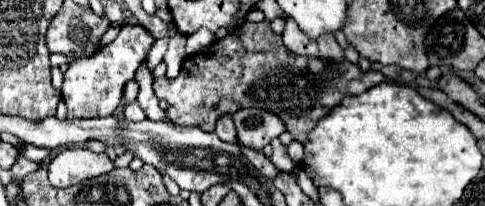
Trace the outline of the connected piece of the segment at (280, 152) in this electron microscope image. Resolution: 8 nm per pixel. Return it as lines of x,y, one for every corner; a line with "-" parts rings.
273,139
271,146
273,148
273,154
270,160
276,168
281,169
281,171
283,171
283,169
285,169
285,171
293,171
295,165
293,165
293,161
289,155
287,155
287,149
281,145
281,141
279,141
279,139

